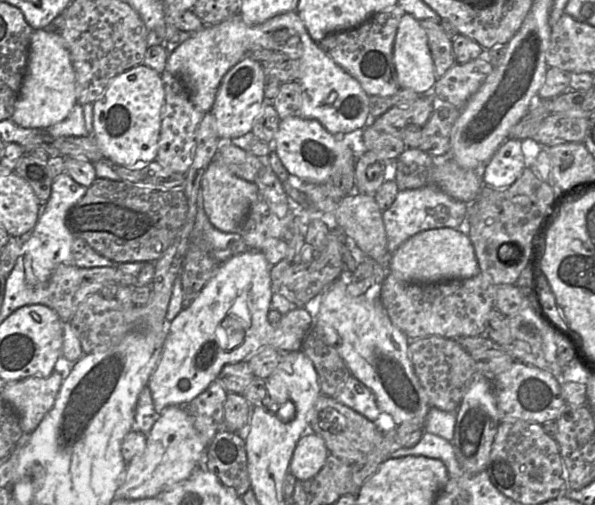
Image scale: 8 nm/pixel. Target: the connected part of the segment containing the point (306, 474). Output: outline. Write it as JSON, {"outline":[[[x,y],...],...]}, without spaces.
{"outline":[[[304,434],[294,449],[289,472],[297,481],[312,480],[329,454],[325,441],[317,434]]]}

